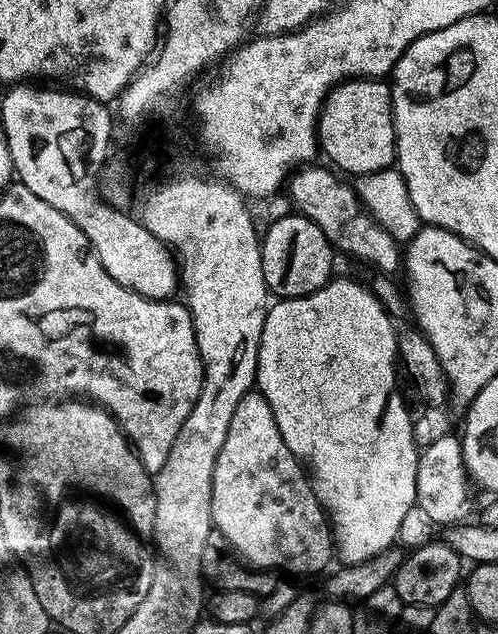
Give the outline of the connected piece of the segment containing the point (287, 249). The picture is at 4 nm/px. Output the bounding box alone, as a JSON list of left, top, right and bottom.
[261,213,331,299]

